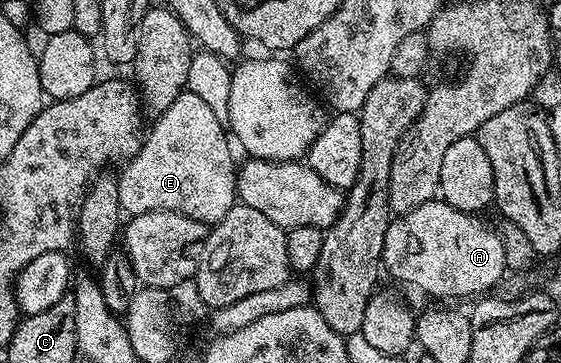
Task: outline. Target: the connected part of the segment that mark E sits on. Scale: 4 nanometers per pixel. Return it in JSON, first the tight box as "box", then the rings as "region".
{"box":[118,92,237,222],"region":[[[190,92],[179,94],[177,100],[173,100],[173,104],[169,104],[169,108],[165,108],[165,112],[152,122],[155,123],[152,126],[150,123],[139,151],[120,169],[124,169],[123,171],[118,171],[120,211],[124,215],[134,216],[154,210],[168,210],[184,214],[198,222],[220,222],[225,212],[229,212],[237,204],[237,161],[231,155],[232,143],[225,123],[217,120],[216,114],[210,110],[209,104],[205,104],[205,100],[201,100],[201,96],[193,96]]]}

